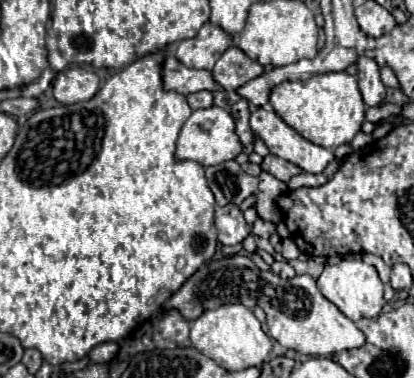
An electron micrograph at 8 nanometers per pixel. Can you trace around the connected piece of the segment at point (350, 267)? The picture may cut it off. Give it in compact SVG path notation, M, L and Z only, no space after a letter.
M327 260L324 265L324 272L318 278L318 288L320 292L340 308L340 312L344 316L348 316L350 320L358 322L360 318L374 318L382 312L382 306L386 304L384 296L382 296L382 288L384 284L378 278L378 272L374 266L362 262L362 260L340 260L335 264L328 264Z

